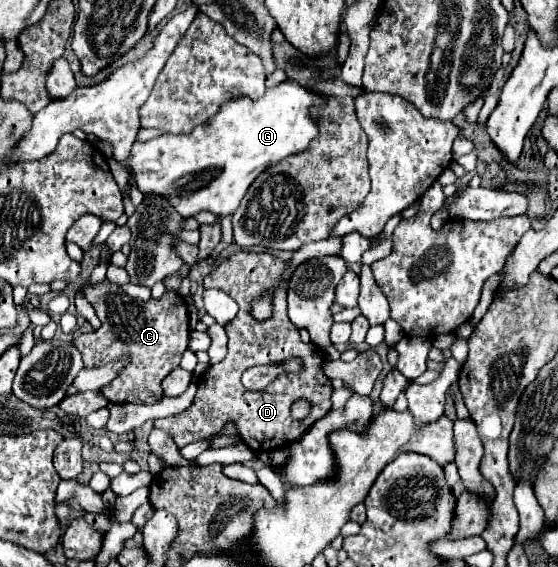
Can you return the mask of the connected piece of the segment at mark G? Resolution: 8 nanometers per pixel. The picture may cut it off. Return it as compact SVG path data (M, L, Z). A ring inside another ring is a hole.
M284 81L256 101L250 97L226 101L220 113L212 117L212 123L198 125L190 135L168 133L150 141L134 141L128 161L136 169L138 189L144 195L168 199L184 219L196 217L200 211L210 211L218 217L232 215L246 189L268 165L308 147L318 133L308 107L324 105L324 101L326 97Z

